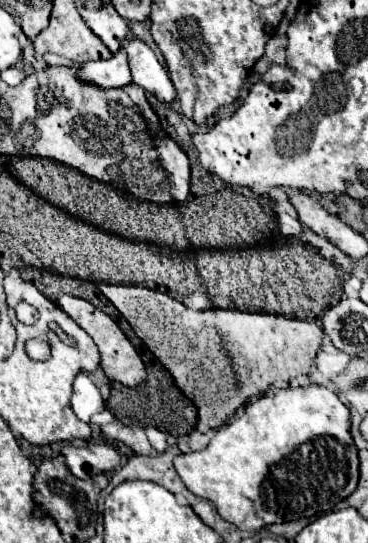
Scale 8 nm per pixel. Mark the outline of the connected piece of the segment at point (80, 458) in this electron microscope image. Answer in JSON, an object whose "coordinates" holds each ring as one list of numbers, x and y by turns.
{"coordinates":[[89,444,87,448,65,446,61,454,67,458,69,470,83,480,101,472,111,472,121,464,121,456,111,444]]}

